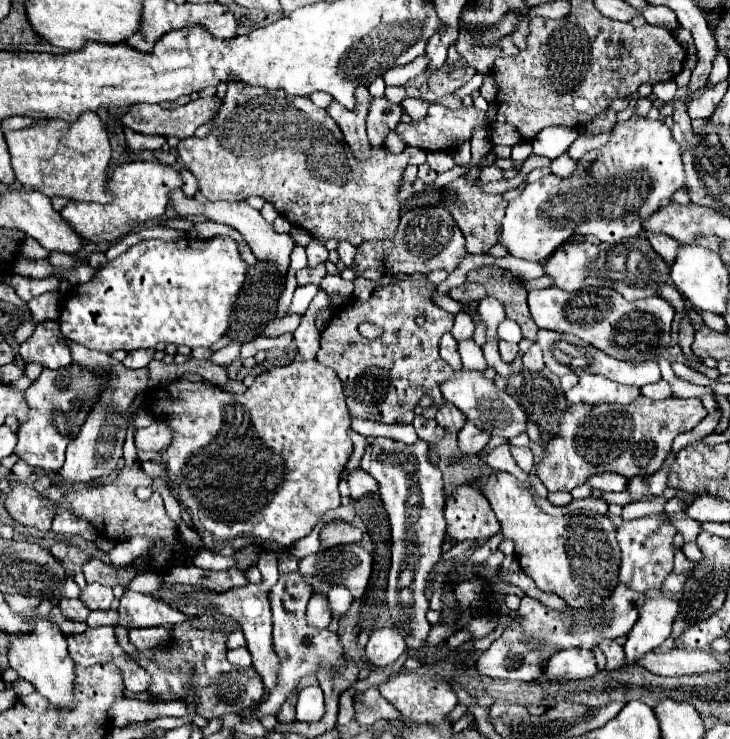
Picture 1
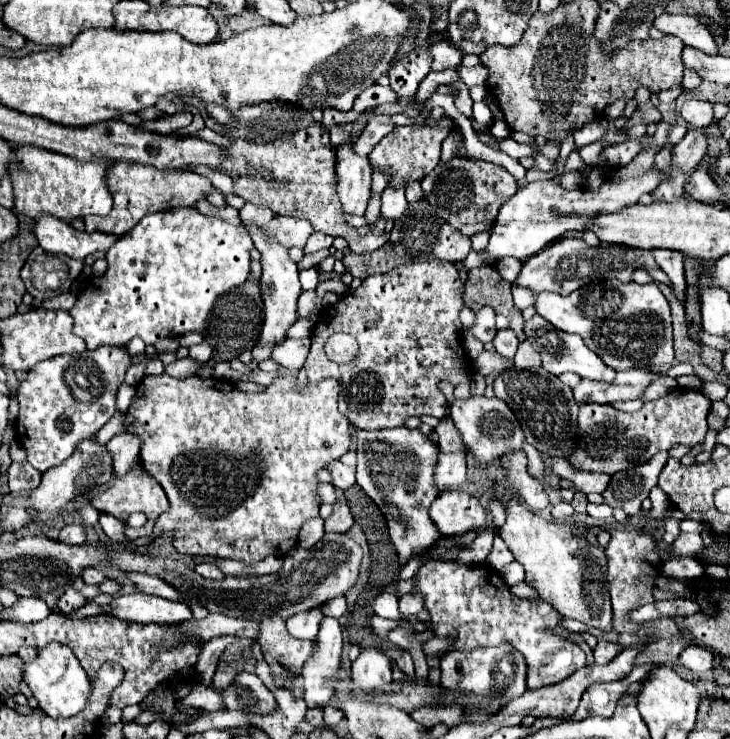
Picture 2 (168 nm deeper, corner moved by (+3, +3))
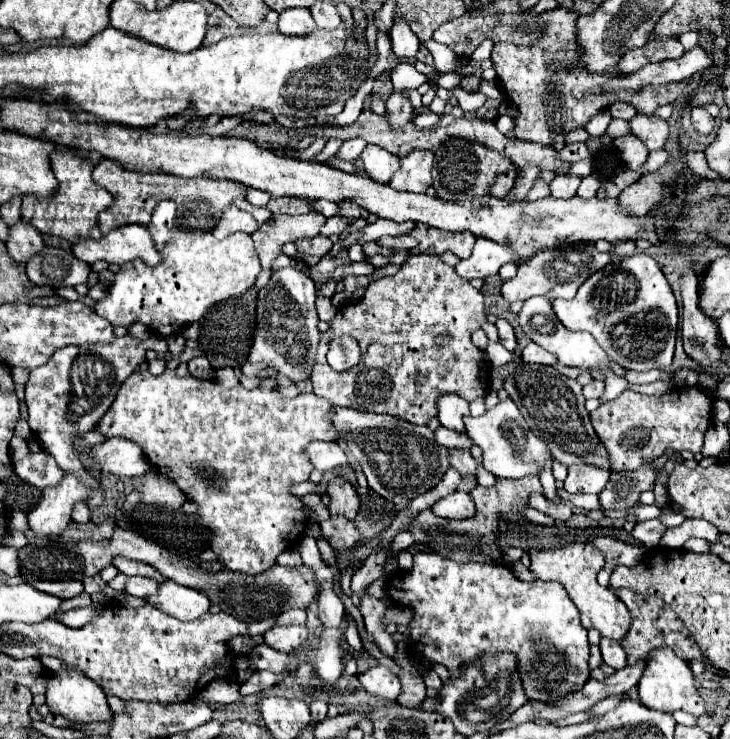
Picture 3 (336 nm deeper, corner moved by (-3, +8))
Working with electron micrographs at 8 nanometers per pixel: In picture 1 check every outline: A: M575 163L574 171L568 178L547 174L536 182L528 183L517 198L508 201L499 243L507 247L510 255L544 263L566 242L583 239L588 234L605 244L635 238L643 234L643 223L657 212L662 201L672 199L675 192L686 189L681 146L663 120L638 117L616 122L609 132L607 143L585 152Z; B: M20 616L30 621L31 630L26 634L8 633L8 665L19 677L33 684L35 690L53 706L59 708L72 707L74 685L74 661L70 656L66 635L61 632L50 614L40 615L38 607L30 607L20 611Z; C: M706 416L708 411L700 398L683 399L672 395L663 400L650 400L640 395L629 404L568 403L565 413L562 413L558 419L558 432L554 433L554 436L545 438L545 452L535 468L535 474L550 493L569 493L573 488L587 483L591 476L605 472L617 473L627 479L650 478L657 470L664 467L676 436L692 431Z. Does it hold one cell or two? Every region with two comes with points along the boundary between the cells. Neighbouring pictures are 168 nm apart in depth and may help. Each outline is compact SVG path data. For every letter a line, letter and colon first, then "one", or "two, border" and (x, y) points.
A: one
B: one
C: one

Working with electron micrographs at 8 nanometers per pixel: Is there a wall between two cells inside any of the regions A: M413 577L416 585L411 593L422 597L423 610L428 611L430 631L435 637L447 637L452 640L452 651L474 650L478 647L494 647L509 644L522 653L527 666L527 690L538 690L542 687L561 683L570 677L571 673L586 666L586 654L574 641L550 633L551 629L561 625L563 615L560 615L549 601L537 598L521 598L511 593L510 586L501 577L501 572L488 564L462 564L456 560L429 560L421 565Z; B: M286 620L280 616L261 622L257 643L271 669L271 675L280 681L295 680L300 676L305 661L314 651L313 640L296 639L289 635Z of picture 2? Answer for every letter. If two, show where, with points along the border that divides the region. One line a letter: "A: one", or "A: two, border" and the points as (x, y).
A: one
B: one

